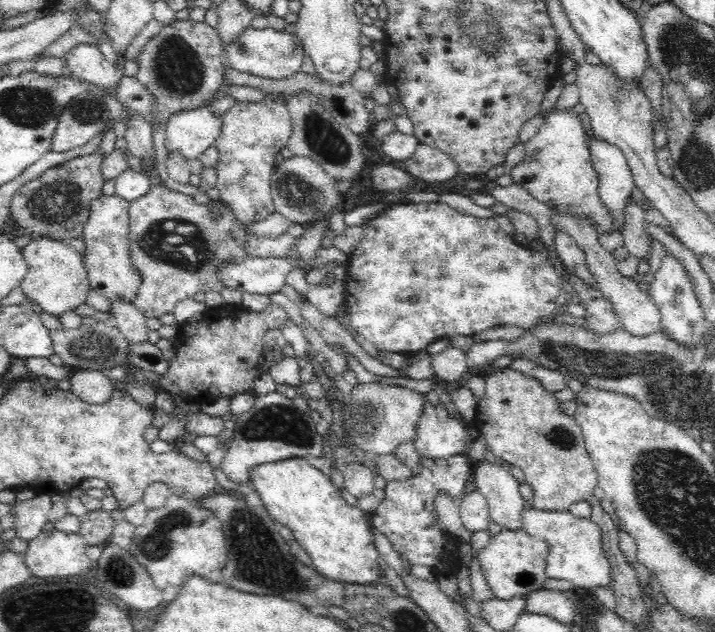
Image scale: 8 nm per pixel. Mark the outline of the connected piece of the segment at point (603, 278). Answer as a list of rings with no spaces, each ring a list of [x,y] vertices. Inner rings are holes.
[[[551,211],[551,223],[557,228],[561,228],[576,241],[576,244],[584,252],[588,271],[593,273],[593,277],[600,286],[600,292],[603,298],[609,300],[613,306],[614,315],[621,320],[621,329],[626,330],[633,336],[647,336],[655,331],[660,331],[660,312],[656,303],[652,302],[647,292],[639,287],[640,285],[630,278],[625,278],[617,270],[617,260],[610,255],[598,243],[598,233],[594,229],[594,225],[582,217],[572,217],[572,215],[562,215]]]

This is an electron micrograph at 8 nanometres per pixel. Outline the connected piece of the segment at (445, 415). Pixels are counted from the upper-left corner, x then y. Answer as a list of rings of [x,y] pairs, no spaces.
[[[425,400],[414,427],[416,427],[416,434],[412,442],[416,454],[425,460],[450,458],[468,451],[467,425],[450,416],[445,404],[438,403],[434,406]]]

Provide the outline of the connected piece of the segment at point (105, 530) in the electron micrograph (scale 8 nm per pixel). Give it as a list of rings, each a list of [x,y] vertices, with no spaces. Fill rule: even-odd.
[[[101,508],[88,511],[79,518],[79,521],[78,533],[88,546],[102,546],[108,542],[116,523],[110,517],[110,513]]]

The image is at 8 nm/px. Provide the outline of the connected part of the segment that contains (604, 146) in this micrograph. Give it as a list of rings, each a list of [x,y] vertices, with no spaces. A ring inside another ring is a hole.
[[[594,134],[588,137],[590,158],[599,178],[599,197],[607,212],[621,217],[635,182],[624,153]]]

